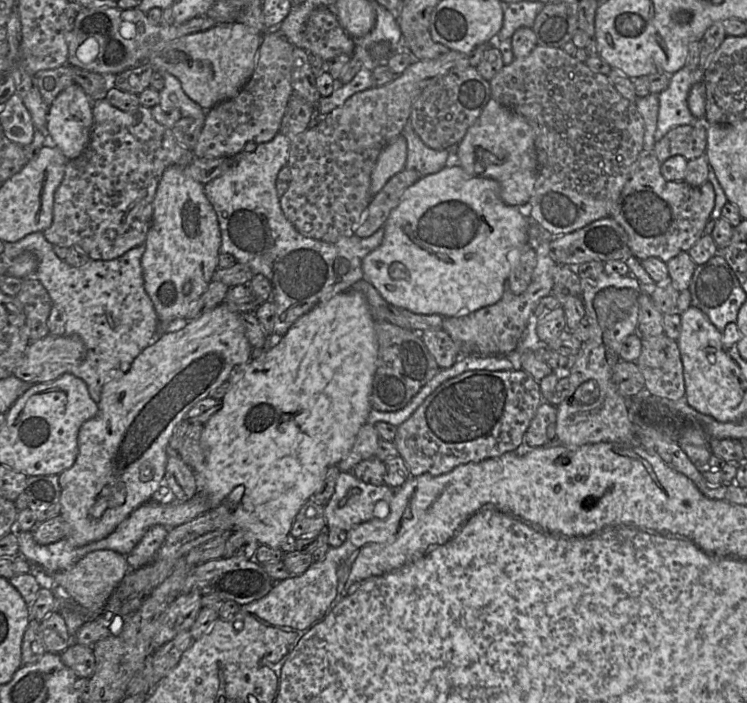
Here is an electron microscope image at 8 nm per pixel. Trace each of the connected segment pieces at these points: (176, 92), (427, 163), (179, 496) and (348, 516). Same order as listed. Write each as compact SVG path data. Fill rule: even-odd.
M159 72L164 79L164 87L160 91L159 105L164 110L179 109L182 117L205 118L206 111L191 100L184 92L180 81L168 72Z
M410 120L403 127L401 135L407 142L407 159L404 169L415 169L421 176L426 176L446 166L449 151L432 149L424 144Z
M169 451L163 481L172 490L175 500L186 502L198 492L195 472L177 453Z
M341 471L337 477L335 491L325 505L327 528L339 528L350 531L354 527L366 523L376 517L383 517L383 510L374 513L374 507L379 501L389 503L395 495L395 489L386 484L372 485L357 479L352 472Z

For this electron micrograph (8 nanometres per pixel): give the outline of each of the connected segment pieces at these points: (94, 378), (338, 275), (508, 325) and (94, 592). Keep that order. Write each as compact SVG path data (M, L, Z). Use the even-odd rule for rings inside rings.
M40 231L30 233L17 242L4 243L1 257L12 261L25 251L35 254L38 267L33 276L47 290L52 305L65 314L65 334L79 336L85 347L86 355L80 364L73 367L70 373L81 378L87 385L91 398L99 402L103 386L113 379L121 377L130 367L133 360L150 344L159 333L159 320L153 303L145 291L141 257L145 244L140 244L112 260L89 260L80 267L73 267L61 260L53 251L53 244L48 242Z
M278 132L272 140L258 144L253 152L241 151L236 154L226 171L204 185L205 195L217 214L221 232L220 253L232 254L236 262L247 265L254 274L263 274L272 284L269 301L274 304L276 310L273 332L276 337L282 337L298 318L318 304L347 291L364 279L362 260L382 243L384 237L384 226L370 237L360 238L353 235L342 237L335 243L300 234L285 217L276 190L277 175L280 169L287 165L290 144L291 139Z
M549 240L533 243L535 243L537 263L532 273L531 282L523 293L514 294L507 287L506 280L503 296L495 304L485 306L468 314L443 318L442 329L449 334L457 346L460 356L507 356L520 345L523 333L532 318L533 310L537 303L541 298L552 293L554 285L553 274L557 265L556 261L550 256Z
M103 549L87 553L73 567L58 571L51 577L54 586L62 587L69 599L91 612L96 612L104 610L109 597L130 569L126 556Z

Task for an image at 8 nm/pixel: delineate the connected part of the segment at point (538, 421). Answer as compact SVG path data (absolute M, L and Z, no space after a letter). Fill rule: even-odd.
M543 401L524 434L526 448L537 448L556 439L557 406Z

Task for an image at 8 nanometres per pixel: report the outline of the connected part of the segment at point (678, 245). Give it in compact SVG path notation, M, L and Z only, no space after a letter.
M643 149L610 216L626 231L629 248L636 258L644 260L649 257L657 257L667 263L681 252L688 252L704 235L705 226L710 220L715 205L715 191L709 181L700 186L691 186L684 180L668 181L661 174L660 166L661 163L653 149Z

